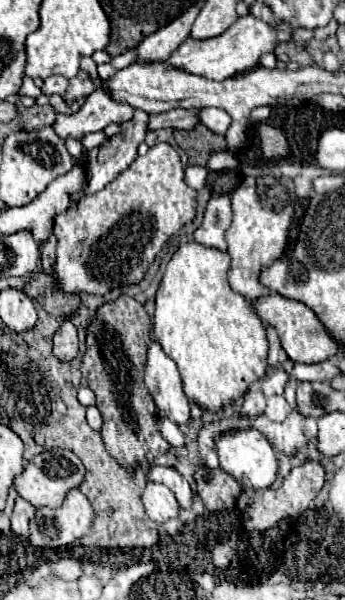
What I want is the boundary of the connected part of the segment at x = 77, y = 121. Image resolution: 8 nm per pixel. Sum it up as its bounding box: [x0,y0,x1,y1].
[52,88,134,140]

